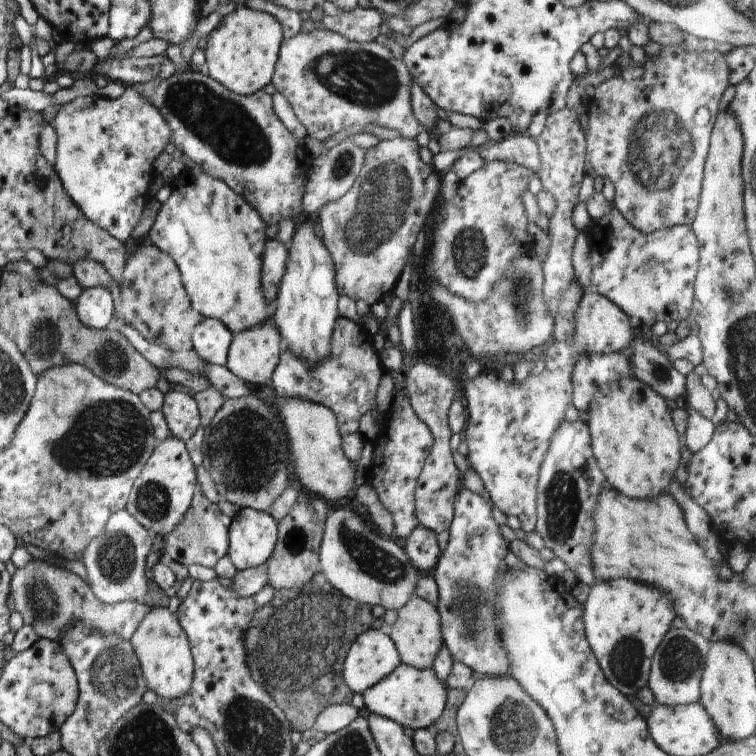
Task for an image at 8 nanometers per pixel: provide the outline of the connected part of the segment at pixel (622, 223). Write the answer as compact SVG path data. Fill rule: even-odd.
M612 206L602 221L592 220L584 230L590 247L590 291L618 305L644 329L659 320L674 326L690 319L699 267L699 242L692 227L676 225L644 234Z

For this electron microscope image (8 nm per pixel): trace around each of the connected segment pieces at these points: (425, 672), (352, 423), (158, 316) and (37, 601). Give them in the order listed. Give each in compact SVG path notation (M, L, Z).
M401 662L388 676L372 685L362 695L370 713L394 720L403 728L410 726L413 729L427 729L440 718L446 708L447 689L433 668L417 669Z
M340 316L333 330L328 356L318 363L310 363L284 348L270 380L275 394L285 399L305 398L328 407L336 415L342 437L358 431L360 418L378 408L376 391L385 373L380 354L373 350L373 337L365 332L362 325Z
M139 241L136 252L125 264L119 288L122 302L118 315L148 342L162 345L172 352L193 348L191 332L204 317L191 307L180 271L171 256L149 241Z
M33 558L26 566L16 569L12 579L12 596L15 610L23 616L23 624L31 626L40 639L58 641L76 621L83 622L91 629L103 633L104 637L116 634L122 640L129 641L137 631L140 622L151 608L135 601L122 601L116 604L101 603L92 592L90 585L74 571L60 565Z

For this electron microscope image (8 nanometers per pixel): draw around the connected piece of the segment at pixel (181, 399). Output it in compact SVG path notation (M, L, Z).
M172 389L164 394L161 410L170 432L182 442L192 438L201 426L200 411L196 401L184 392Z

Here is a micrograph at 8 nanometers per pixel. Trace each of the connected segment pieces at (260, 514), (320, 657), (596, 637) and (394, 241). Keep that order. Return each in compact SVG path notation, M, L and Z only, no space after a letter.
M240 508L231 519L228 556L237 570L258 567L272 556L278 523L266 511Z
M321 570L300 588L278 589L272 600L253 614L243 638L251 677L282 709L292 730L302 733L308 728L312 729L316 717L328 705L351 702L354 693L343 679L343 662L356 637L370 629L373 621L370 605L360 605L336 590Z
M630 579L599 581L590 587L583 603L585 635L606 677L627 697L647 686L651 662L663 636L676 617L667 591Z
M400 137L380 141L374 148L366 150L363 167L350 190L338 200L325 204L313 219L319 235L335 264L335 281L339 296L352 300L364 300L371 307L380 302L383 296L394 290L402 267L410 256L416 236L424 228L426 216L434 206L435 196L440 186L440 173L434 172L431 165L425 165L419 157L416 139Z

